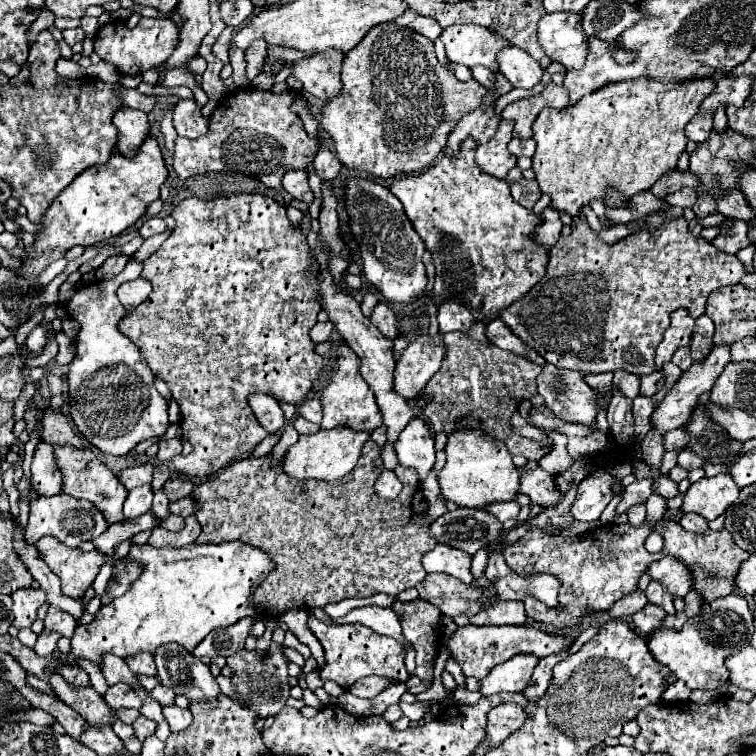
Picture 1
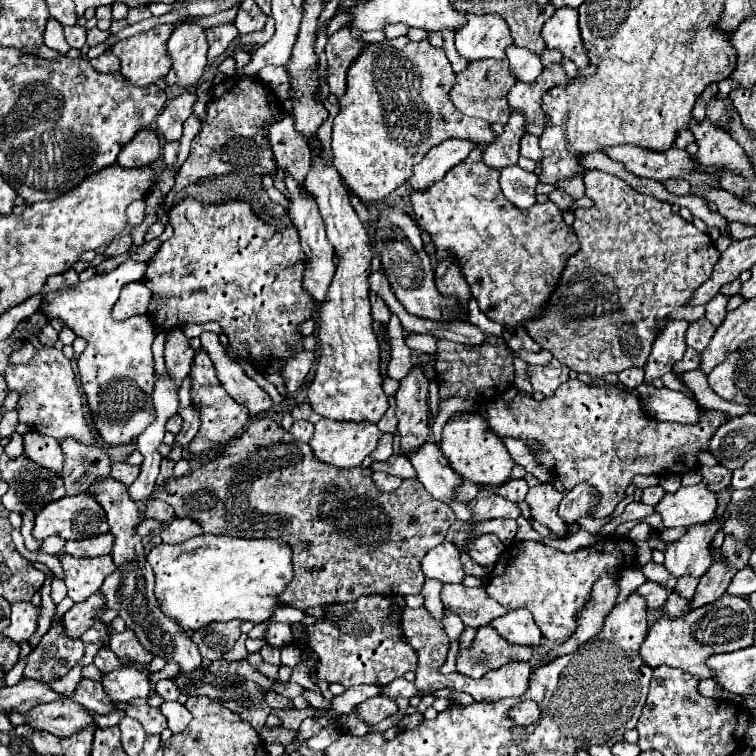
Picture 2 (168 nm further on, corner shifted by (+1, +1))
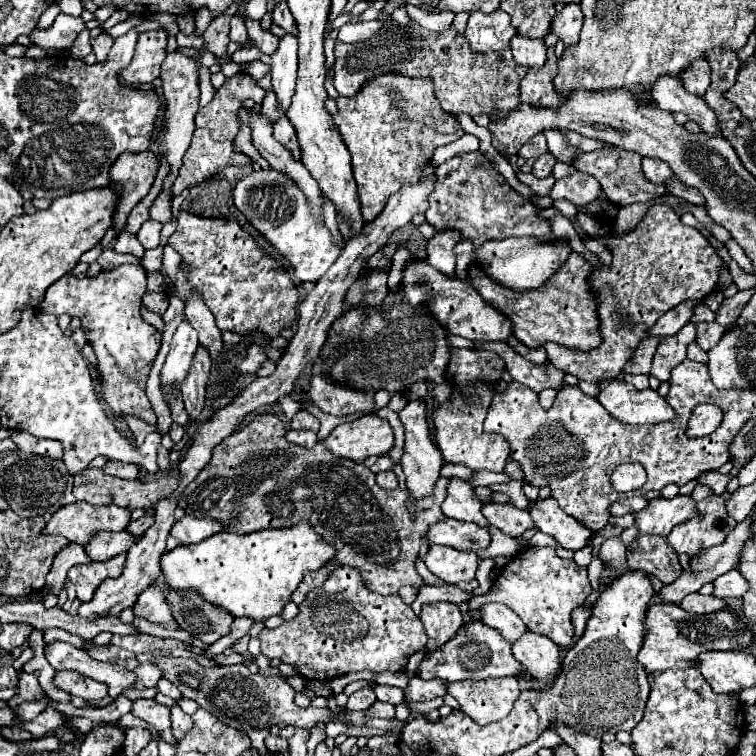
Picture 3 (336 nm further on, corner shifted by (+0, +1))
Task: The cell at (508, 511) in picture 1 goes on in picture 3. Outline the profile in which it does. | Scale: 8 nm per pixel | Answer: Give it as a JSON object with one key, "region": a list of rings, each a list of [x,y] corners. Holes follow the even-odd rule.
{"region":[[[489,503],[483,505],[483,515],[487,521],[503,531],[509,537],[519,537],[527,529],[533,529],[533,519],[527,509],[517,509],[513,505],[501,505],[501,503]]]}

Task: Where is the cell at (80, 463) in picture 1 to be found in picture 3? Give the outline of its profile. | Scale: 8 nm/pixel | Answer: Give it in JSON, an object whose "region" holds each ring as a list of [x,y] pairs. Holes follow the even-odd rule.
{"region":[[[151,585],[149,589],[145,589],[139,595],[137,603],[133,605],[133,613],[135,613],[135,617],[145,617],[145,619],[159,623],[159,625],[173,621],[171,605],[167,603],[165,593],[155,585]]]}

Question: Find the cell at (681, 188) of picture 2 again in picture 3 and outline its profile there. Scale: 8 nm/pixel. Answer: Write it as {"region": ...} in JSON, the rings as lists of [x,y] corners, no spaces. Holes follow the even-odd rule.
{"region":[[[643,157],[641,161],[641,167],[643,167],[643,173],[649,181],[653,183],[663,183],[667,179],[673,177],[673,171],[669,169],[667,163],[663,163],[661,159],[653,159],[653,157]]]}

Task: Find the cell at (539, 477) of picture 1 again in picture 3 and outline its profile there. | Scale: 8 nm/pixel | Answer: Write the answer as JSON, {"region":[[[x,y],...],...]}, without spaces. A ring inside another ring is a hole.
{"region":[[[555,499],[535,501],[529,507],[529,513],[533,517],[533,523],[539,531],[555,537],[555,541],[571,551],[579,551],[589,545],[589,539],[593,537],[591,529],[585,529],[577,519],[567,515],[559,509]]]}

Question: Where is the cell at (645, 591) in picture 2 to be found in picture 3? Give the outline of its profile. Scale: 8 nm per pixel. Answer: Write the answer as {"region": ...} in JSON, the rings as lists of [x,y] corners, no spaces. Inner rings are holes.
{"region":[[[751,511],[741,523],[737,523],[735,525],[735,529],[725,537],[725,543],[721,543],[721,545],[715,545],[715,547],[709,547],[709,551],[703,551],[703,553],[697,553],[695,557],[691,557],[691,561],[689,561],[689,565],[691,565],[691,571],[683,571],[679,577],[677,577],[677,581],[673,581],[671,585],[665,585],[663,589],[661,589],[661,599],[663,601],[667,601],[667,603],[681,603],[681,599],[685,597],[685,595],[689,595],[689,593],[697,593],[705,583],[711,583],[711,581],[715,581],[719,575],[723,575],[723,573],[727,573],[727,571],[733,571],[735,567],[737,567],[737,563],[739,563],[739,553],[741,553],[741,549],[743,549],[743,543],[749,539],[749,535],[751,535],[751,525],[753,525],[753,521],[755,521],[755,511]]]}

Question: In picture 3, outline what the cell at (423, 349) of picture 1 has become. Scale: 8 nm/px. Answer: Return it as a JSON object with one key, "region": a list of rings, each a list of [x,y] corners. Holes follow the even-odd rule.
{"region":[[[411,401],[407,403],[407,407],[399,413],[401,423],[405,425],[405,447],[403,447],[403,473],[405,473],[405,485],[409,489],[409,493],[413,495],[413,499],[423,499],[433,495],[435,483],[439,479],[439,469],[443,465],[443,457],[439,453],[439,449],[431,443],[431,433],[429,433],[429,425],[425,419],[425,403],[423,401]]]}

